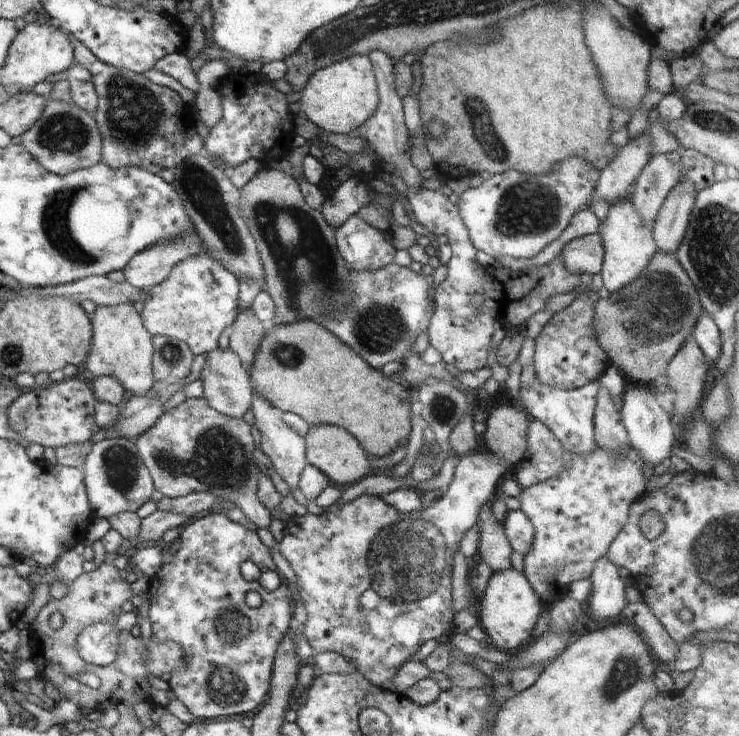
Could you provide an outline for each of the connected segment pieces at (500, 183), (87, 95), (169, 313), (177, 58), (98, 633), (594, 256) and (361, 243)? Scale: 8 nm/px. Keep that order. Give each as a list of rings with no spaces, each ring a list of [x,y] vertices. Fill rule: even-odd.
[[[566,160],[546,176],[524,176],[516,170],[484,179],[480,186],[469,187],[456,204],[462,222],[476,250],[490,256],[531,258],[540,254],[570,224],[578,209],[588,207],[600,170],[582,160]]]
[[[74,62],[74,66],[68,70],[66,80],[70,86],[72,101],[78,108],[93,115],[98,106],[98,96],[90,72],[84,66]]]
[[[200,254],[200,256],[186,258],[172,268],[170,276],[164,282],[151,288],[151,298],[146,300],[144,308],[142,308],[142,322],[151,335],[172,337],[184,341],[195,355],[208,354],[218,346],[218,338],[224,332],[224,328],[232,325],[239,314],[239,284],[238,278],[211,256]]]
[[[176,52],[160,58],[152,68],[172,76],[172,78],[178,80],[184,88],[188,88],[190,92],[198,94],[198,92],[200,92],[200,83],[198,82],[196,74],[194,74],[194,70],[192,70],[190,62],[191,60],[188,59],[183,52]]]
[[[136,610],[123,612],[114,622],[102,622],[83,627],[76,636],[76,650],[84,662],[106,666],[112,664],[118,656],[120,643],[118,634],[132,630],[138,623],[140,616]]]
[[[599,232],[572,239],[560,252],[564,268],[572,274],[598,274],[603,262],[602,236]]]
[[[352,215],[335,230],[336,248],[355,272],[378,270],[394,260],[396,249],[384,231]]]

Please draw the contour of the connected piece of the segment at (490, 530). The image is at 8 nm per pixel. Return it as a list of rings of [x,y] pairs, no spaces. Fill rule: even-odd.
[[[493,497],[491,501],[482,504],[478,512],[476,525],[480,540],[477,552],[493,572],[500,572],[500,570],[508,570],[511,567],[510,556],[512,556],[513,548],[506,538],[503,522],[494,516],[492,508],[494,500]]]

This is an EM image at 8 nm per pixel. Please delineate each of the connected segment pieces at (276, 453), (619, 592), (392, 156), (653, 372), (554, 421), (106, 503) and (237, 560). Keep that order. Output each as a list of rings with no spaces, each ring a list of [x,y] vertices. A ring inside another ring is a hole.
[[[255,390],[253,394],[251,408],[254,418],[256,418],[254,429],[258,447],[270,458],[272,466],[288,484],[288,490],[292,493],[292,490],[298,486],[300,473],[307,465],[305,440],[284,424],[280,409],[274,408],[268,400],[264,400],[260,394],[256,394]]]
[[[606,556],[599,558],[590,575],[592,596],[589,598],[590,610],[599,620],[620,619],[626,606],[625,584],[618,575],[618,567]]]
[[[372,50],[368,56],[372,68],[374,68],[374,76],[376,76],[376,84],[378,86],[378,106],[376,106],[376,112],[362,126],[359,126],[360,134],[367,139],[370,146],[376,146],[376,150],[381,152],[381,157],[398,166],[400,178],[406,182],[407,188],[421,188],[423,186],[423,178],[420,176],[419,170],[412,166],[410,157],[404,154],[406,150],[405,139],[408,138],[408,131],[406,123],[404,123],[402,101],[401,98],[398,98],[396,88],[394,88],[392,58],[382,50]]]
[[[658,249],[648,262],[648,266],[634,278],[634,282],[624,286],[620,292],[610,294],[608,298],[600,298],[595,303],[593,325],[596,340],[600,348],[606,352],[608,363],[614,364],[620,373],[626,374],[628,378],[640,384],[650,384],[658,376],[664,376],[675,352],[680,350],[680,346],[683,346],[684,340],[690,336],[696,322],[704,314],[707,312],[702,308],[696,287],[675,254]]]
[[[535,378],[530,386],[519,387],[518,401],[512,402],[522,408],[532,419],[538,419],[546,428],[549,428],[565,452],[574,452],[574,454],[584,456],[584,454],[594,452],[597,444],[594,440],[593,416],[596,396],[601,385],[599,380],[595,380],[577,389],[566,390],[544,386]]]
[[[107,438],[94,444],[84,460],[84,482],[95,516],[110,518],[120,512],[136,513],[145,502],[157,499],[152,476],[138,456],[136,444],[125,438]]]
[[[206,513],[206,516],[188,524],[180,533],[179,541],[180,546],[174,552],[174,558],[163,564],[148,580],[151,637],[158,642],[175,642],[184,652],[184,668],[171,672],[167,683],[176,698],[199,720],[255,713],[267,702],[276,648],[282,643],[293,620],[294,602],[287,580],[279,573],[279,587],[268,591],[257,580],[246,581],[242,577],[240,564],[246,560],[252,560],[261,569],[277,572],[279,569],[272,561],[271,550],[262,543],[257,532],[233,522],[224,513]],[[248,592],[260,594],[260,607],[251,608],[246,604]]]

